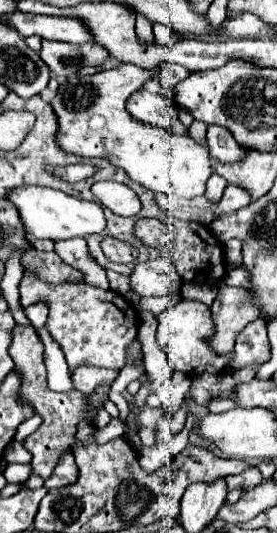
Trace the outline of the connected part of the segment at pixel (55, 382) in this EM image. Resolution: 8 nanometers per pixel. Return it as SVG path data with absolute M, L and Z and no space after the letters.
M39 329L37 331L43 345L45 345L45 367L47 367L47 379L49 379L49 387L53 391L75 391L73 387L73 379L71 373L67 369L67 361L63 357L63 351L59 347L59 343L47 333L47 329Z

